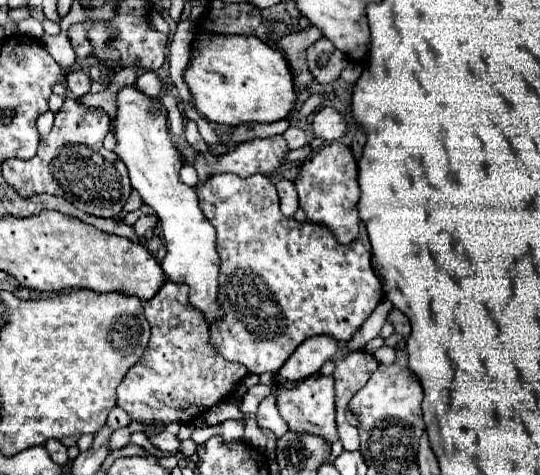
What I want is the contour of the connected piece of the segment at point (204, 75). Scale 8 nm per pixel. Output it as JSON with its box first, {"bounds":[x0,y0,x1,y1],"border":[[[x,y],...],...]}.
{"bounds":[184,35,298,127],"border":[[[210,35],[198,41],[194,55],[184,79],[194,97],[194,107],[208,121],[236,127],[246,121],[272,123],[290,117],[298,91],[288,63],[278,49],[258,37]]]}

